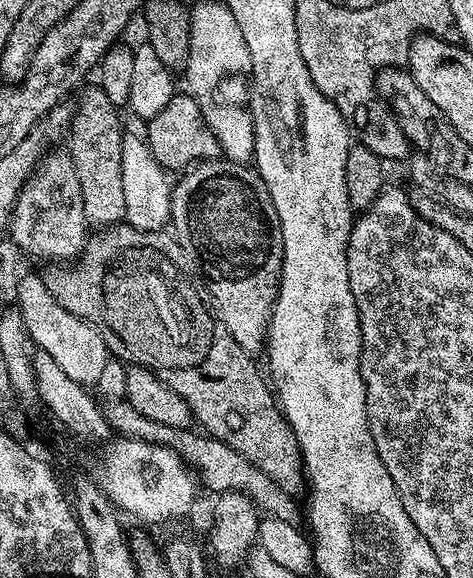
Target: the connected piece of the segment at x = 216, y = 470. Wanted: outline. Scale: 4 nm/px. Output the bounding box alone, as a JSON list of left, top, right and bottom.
[107,401,303,526]

